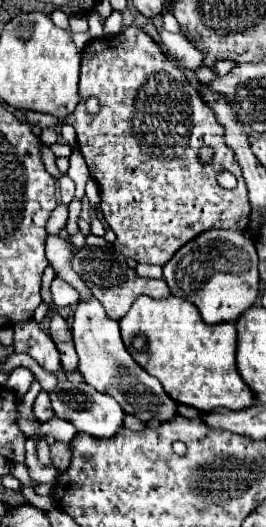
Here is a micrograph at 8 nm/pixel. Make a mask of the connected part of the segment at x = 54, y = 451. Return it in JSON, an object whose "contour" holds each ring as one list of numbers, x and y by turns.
{"contour":[[57,442,57,444,51,446,51,460,53,460,53,466,59,472,65,472,69,468,69,464,71,464,71,450,65,444]]}

